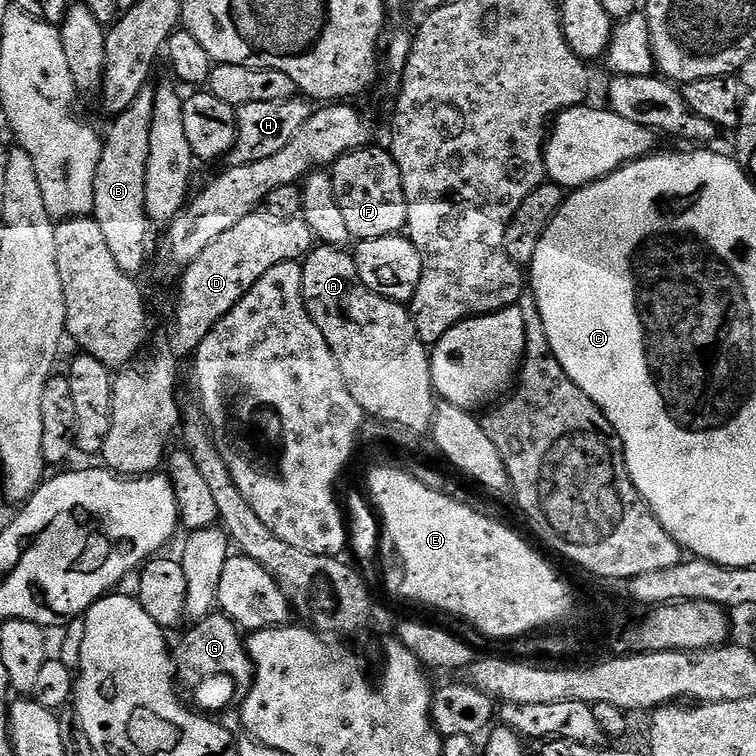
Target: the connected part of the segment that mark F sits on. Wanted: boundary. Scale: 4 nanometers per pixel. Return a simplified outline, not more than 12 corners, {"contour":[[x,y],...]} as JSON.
{"contour":[[387,147],[348,152],[332,189],[352,240],[408,227]]}

